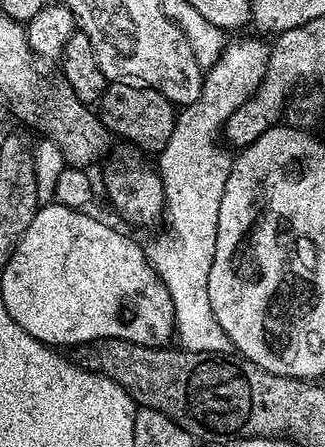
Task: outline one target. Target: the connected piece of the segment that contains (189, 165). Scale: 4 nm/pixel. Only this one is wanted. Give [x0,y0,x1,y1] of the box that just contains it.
[145,39,270,353]

